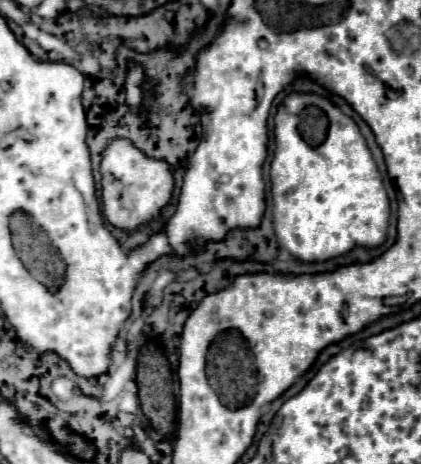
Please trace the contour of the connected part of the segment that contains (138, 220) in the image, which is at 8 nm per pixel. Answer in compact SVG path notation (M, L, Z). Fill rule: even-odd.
M116 138L108 144L102 154L100 174L104 216L110 224L124 230L134 230L136 226L154 220L158 216L158 210L168 204L174 188L170 166L164 160L148 158L124 138Z

